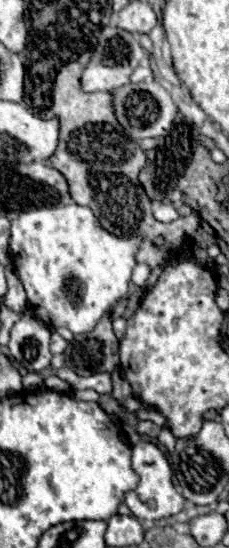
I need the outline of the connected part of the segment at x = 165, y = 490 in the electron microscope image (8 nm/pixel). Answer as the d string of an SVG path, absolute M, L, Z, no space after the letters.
M142 440L132 448L132 468L140 476L140 484L136 486L136 490L132 490L126 496L126 506L132 510L132 514L136 518L140 518L140 520L170 518L184 508L186 498L176 492L176 488L172 484L172 468L168 464L166 452L156 442L144 442Z

